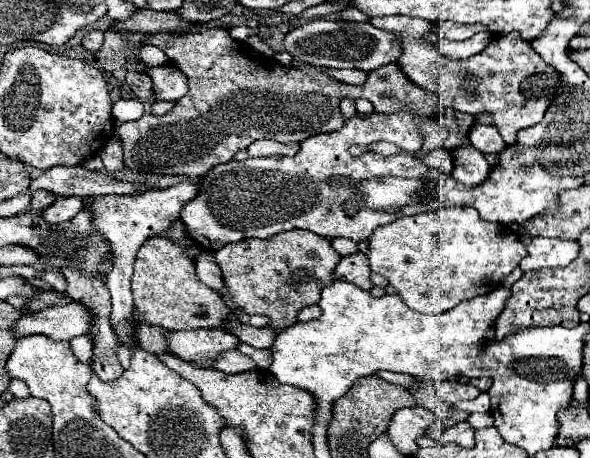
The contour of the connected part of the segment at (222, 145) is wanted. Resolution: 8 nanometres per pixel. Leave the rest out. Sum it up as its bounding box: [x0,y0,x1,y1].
[117,28,407,176]

